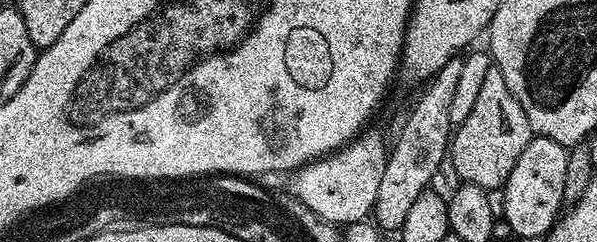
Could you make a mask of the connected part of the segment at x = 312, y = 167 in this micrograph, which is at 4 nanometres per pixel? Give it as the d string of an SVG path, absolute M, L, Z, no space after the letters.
M372 130L361 131L351 143L347 143L339 151L325 155L323 159L315 159L313 163L306 163L291 172L291 194L295 200L304 203L318 217L333 225L347 225L367 220L374 209L374 201L378 201L378 189L382 182L382 173L386 173L386 161L390 150L389 144L384 144L383 137Z

